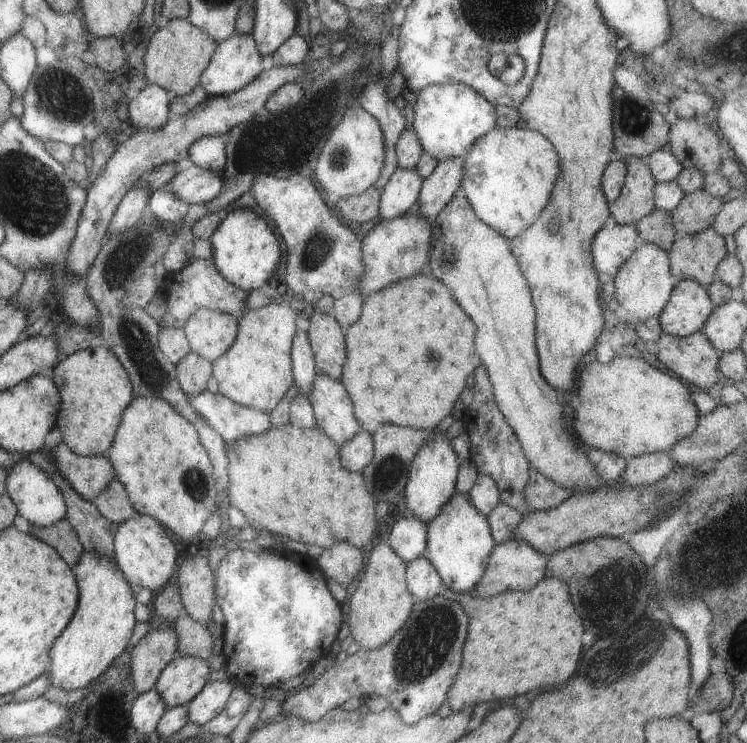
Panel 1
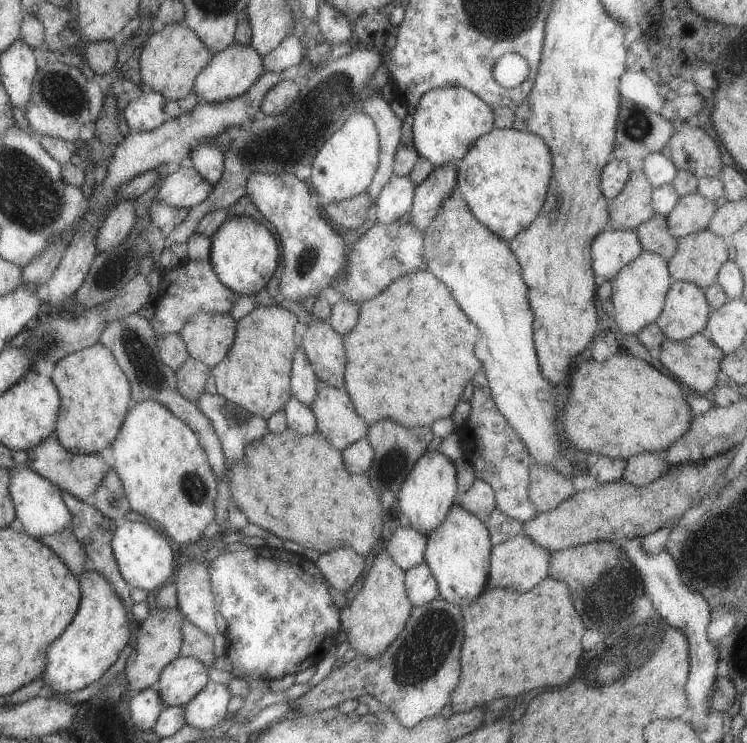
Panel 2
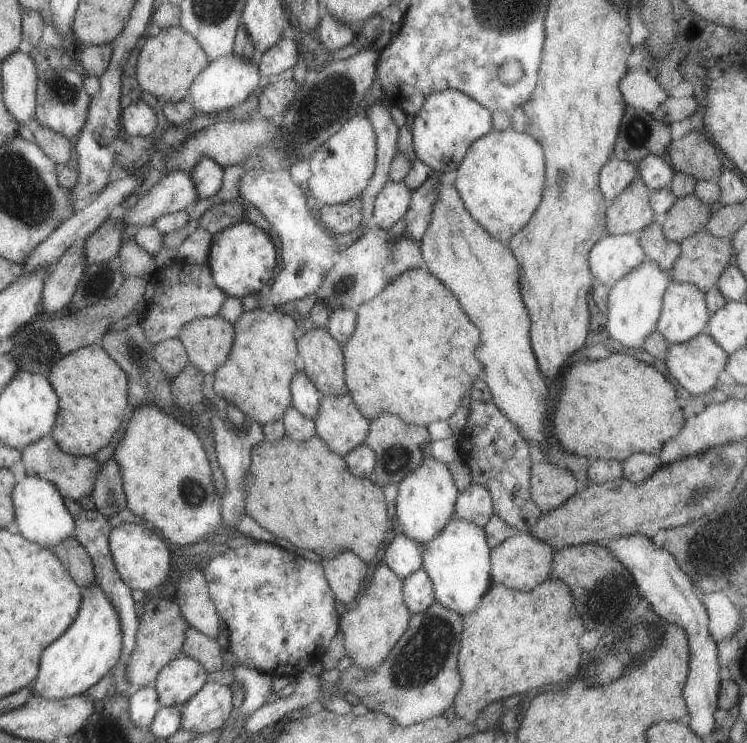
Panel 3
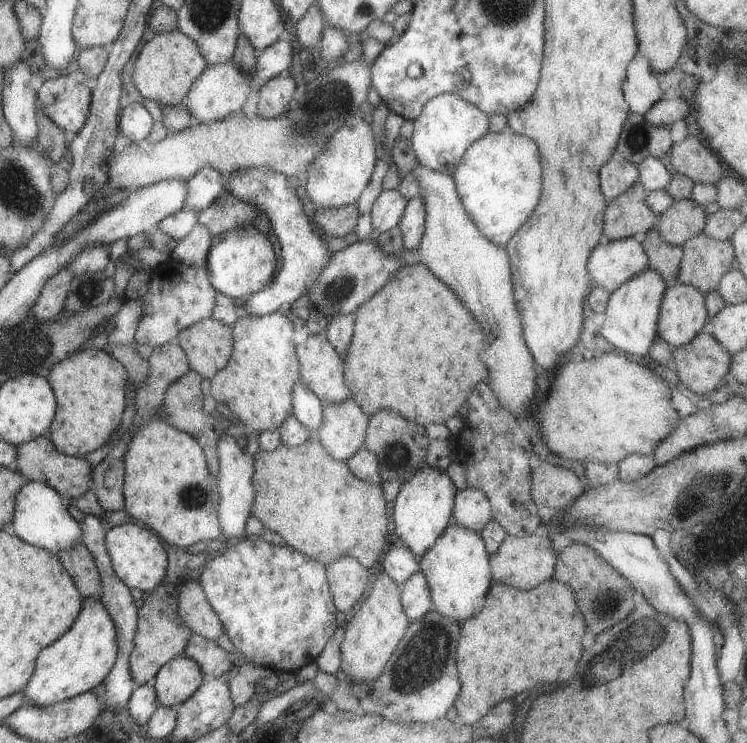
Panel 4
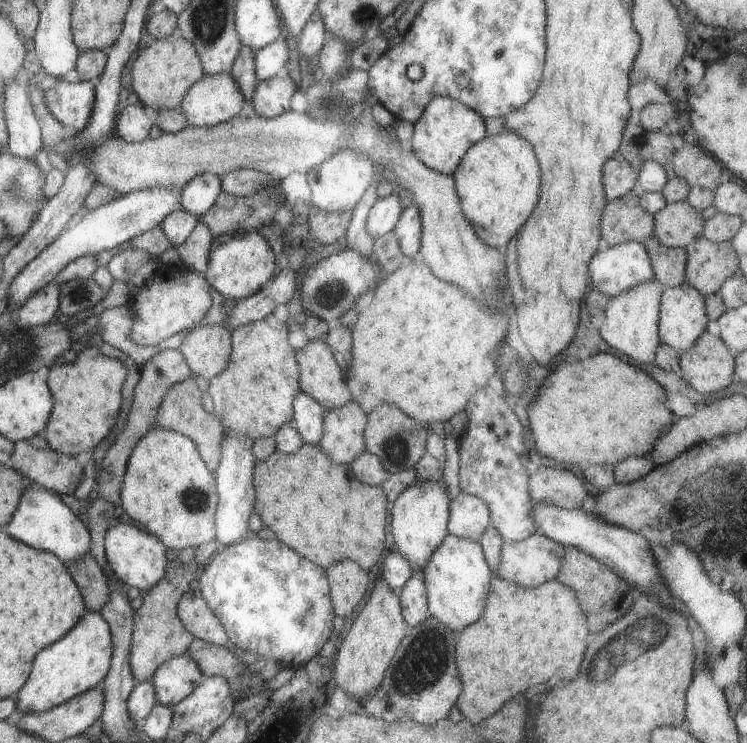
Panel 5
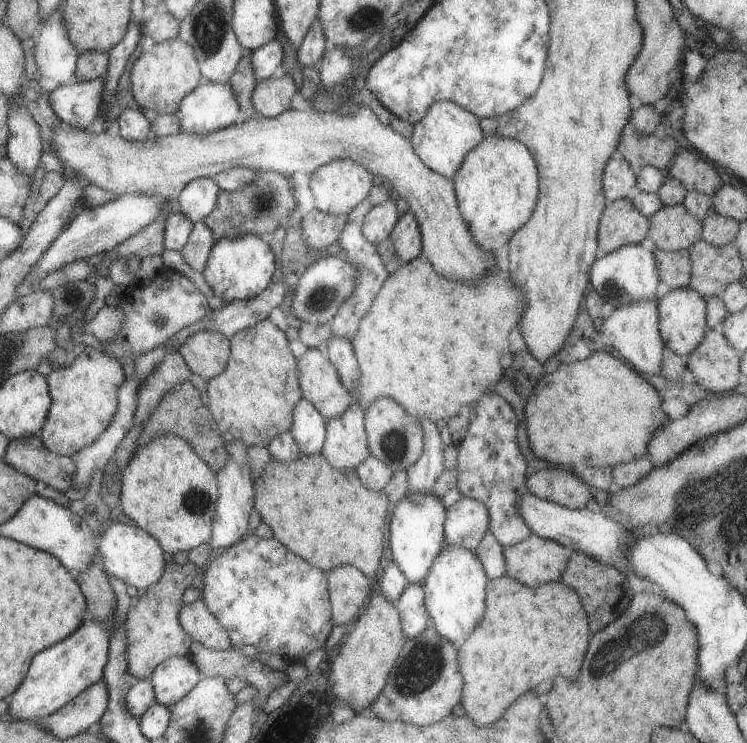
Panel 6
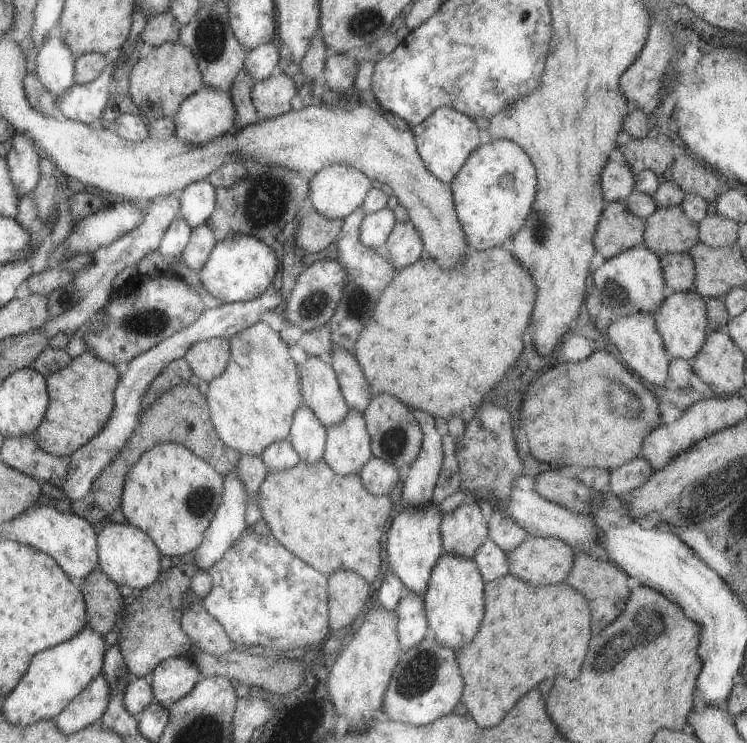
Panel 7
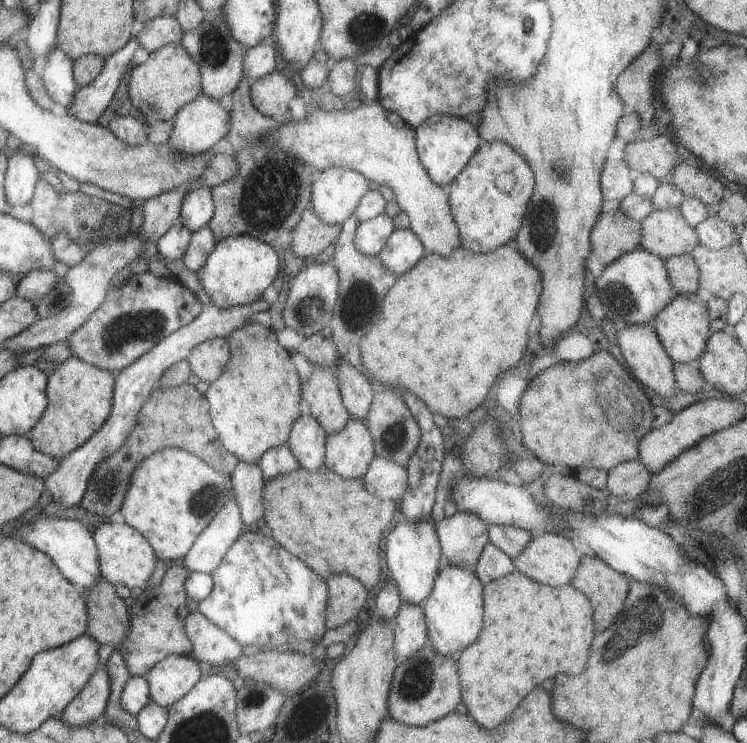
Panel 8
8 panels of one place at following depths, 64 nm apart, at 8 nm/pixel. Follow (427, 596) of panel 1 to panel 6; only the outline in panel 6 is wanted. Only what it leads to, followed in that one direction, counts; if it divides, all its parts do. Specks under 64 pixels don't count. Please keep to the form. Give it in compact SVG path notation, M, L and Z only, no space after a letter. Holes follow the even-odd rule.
M407 586L395 602L395 612L399 616L399 630L403 634L403 642L419 638L419 634L429 626L423 588Z

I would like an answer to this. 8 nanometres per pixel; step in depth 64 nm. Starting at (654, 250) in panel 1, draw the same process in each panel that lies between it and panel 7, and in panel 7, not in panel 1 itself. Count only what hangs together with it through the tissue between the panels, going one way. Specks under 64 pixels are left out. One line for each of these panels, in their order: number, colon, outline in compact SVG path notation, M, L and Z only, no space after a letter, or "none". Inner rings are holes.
2: M641 252L635 262L623 266L623 270L611 280L611 328L617 330L617 334L623 334L623 338L637 338L641 330L647 330L647 326L657 320L659 312L663 310L667 290L673 282L675 280L669 276L669 268L663 258Z
3: M647 260L639 268L631 270L631 274L625 274L619 282L615 282L615 286L607 294L607 310L605 310L605 324L603 324L607 338L619 342L623 348L643 350L645 338L657 326L663 294L667 286L671 286L671 276L663 272L657 264Z
4: M645 270L645 274L631 278L629 282L623 282L623 286L619 286L609 296L603 312L603 326L599 334L605 338L605 342L627 352L627 356L645 358L657 338L657 320L659 320L659 308L665 288L667 286L663 278L653 270Z
5: M653 280L651 284L643 284L637 286L635 290L629 290L627 294L615 296L613 300L609 300L607 310L601 314L603 324L599 328L599 336L603 338L603 342L607 342L607 346L621 352L619 358L623 358L633 366L653 366L655 362L655 352L659 350L661 344L657 330L661 292L663 286L657 280Z
6: M639 302L623 306L621 310L613 310L611 316L601 326L601 340L607 342L607 346L615 348L619 352L619 360L633 368L635 374L643 374L645 378L651 376L663 376L663 342L657 328L657 302Z
7: M633 314L631 318L619 318L615 320L609 328L609 342L615 344L617 352L621 354L619 360L621 364L641 380L641 384L645 386L655 386L657 390L663 390L669 386L669 378L667 378L667 368L671 366L671 358L667 356L667 352L663 350L663 342L653 326L653 316L651 314Z

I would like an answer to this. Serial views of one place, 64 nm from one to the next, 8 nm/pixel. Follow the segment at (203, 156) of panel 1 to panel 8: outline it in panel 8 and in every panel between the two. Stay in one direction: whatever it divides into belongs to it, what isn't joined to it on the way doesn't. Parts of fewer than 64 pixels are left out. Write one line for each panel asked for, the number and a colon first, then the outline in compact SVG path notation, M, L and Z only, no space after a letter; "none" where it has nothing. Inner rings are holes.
2: M201 144L195 150L191 150L191 154L187 156L191 160L191 168L201 176L201 180L213 190L217 186L217 182L223 176L223 164L225 164L225 154L221 150L217 150L215 146L209 144Z
3: M205 158L203 162L199 162L193 168L191 180L193 180L195 192L197 192L195 194L195 202L211 200L219 192L221 184L223 184L223 168L217 162Z
4: M205 166L203 170L197 170L187 182L187 196L185 196L185 208L193 212L203 212L207 206L215 202L215 198L223 192L223 176Z
5: M199 174L199 178L193 178L191 182L187 182L187 186L183 186L179 196L179 208L187 214L201 218L203 214L207 214L207 210L211 210L221 192L223 188L219 184L219 176Z
6: M207 178L193 180L175 198L177 212L181 216L185 216L185 220L189 220L189 224L195 226L197 222L203 222L203 218L215 208L217 192L219 192L219 188L211 180L207 180Z
7: M195 182L181 192L181 220L195 230L197 226L205 224L205 220L215 210L215 188L207 182Z
8: M197 188L189 192L181 204L181 224L193 234L207 226L215 212L211 190L209 188Z

